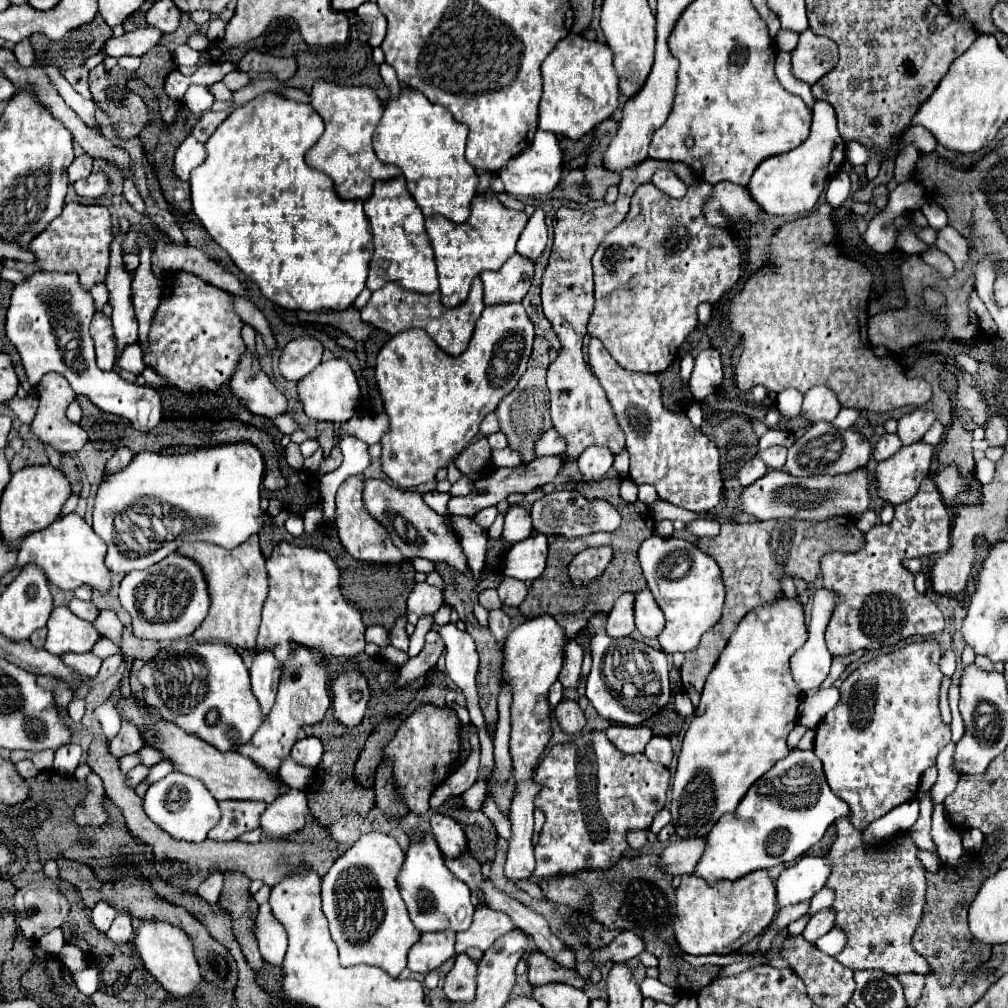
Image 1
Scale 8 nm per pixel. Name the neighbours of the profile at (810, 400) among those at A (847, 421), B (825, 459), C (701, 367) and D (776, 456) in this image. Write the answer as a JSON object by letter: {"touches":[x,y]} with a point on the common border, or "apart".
{"A":{"touches":[836,415]},"B":{"touches":[821,420]},"C":"apart","D":"apart"}

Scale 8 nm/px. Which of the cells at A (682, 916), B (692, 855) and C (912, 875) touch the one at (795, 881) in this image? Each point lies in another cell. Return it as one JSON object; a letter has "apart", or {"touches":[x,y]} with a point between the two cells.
{"A":{"touches":[775,892]},"B":"apart","C":{"touches":[830,870]}}

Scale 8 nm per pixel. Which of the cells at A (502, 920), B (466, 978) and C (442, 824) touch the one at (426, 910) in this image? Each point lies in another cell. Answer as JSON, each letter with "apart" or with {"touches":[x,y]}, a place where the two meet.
{"A":{"touches":[471,922]},"B":"apart","C":{"touches":[436,842]}}

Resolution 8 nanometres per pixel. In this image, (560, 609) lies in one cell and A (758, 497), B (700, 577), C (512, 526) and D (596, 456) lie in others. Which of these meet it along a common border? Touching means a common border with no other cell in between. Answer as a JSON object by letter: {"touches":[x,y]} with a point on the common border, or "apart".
{"A":"apart","B":{"touches":[639,560]},"C":"apart","D":{"touches":[597,480]}}

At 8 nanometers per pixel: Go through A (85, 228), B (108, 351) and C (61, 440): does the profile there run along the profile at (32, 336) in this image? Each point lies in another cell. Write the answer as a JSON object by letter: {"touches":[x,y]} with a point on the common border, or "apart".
{"A":{"touches":[68,271]},"B":{"touches":[94,347]},"C":{"touches":[58,374]}}

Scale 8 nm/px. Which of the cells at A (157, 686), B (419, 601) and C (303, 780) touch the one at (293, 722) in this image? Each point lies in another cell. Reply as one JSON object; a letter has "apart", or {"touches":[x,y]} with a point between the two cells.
{"A":{"touches":[252,736]},"B":"apart","C":{"touches":[282,760]}}

